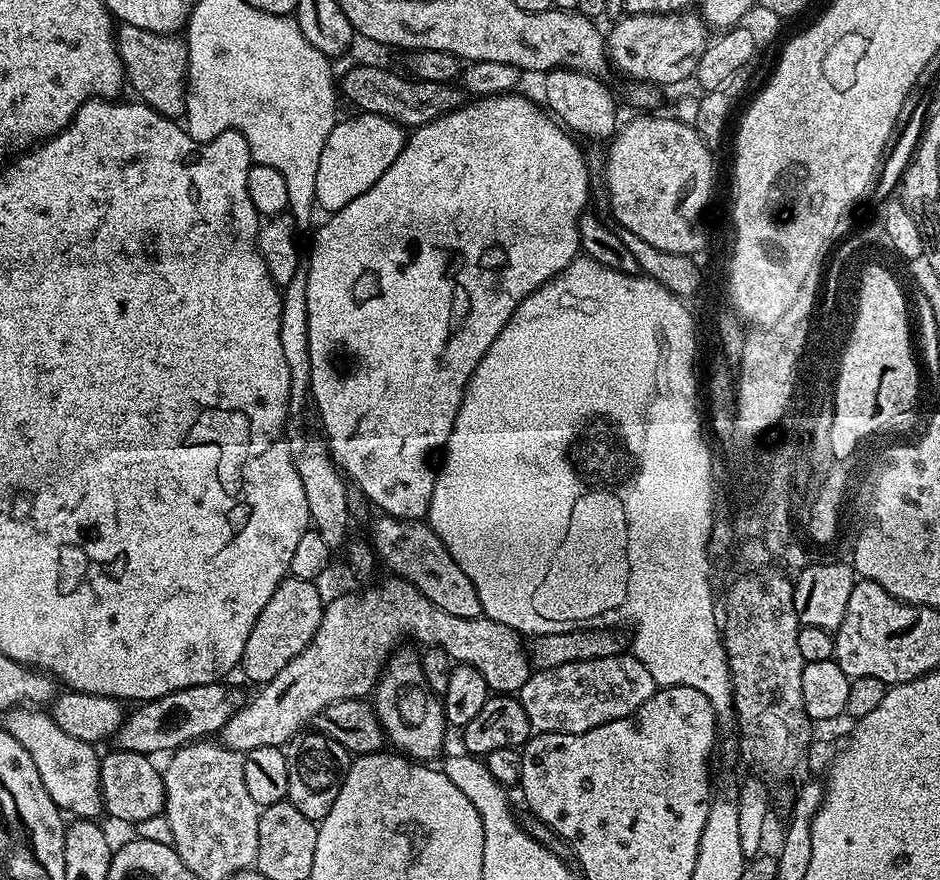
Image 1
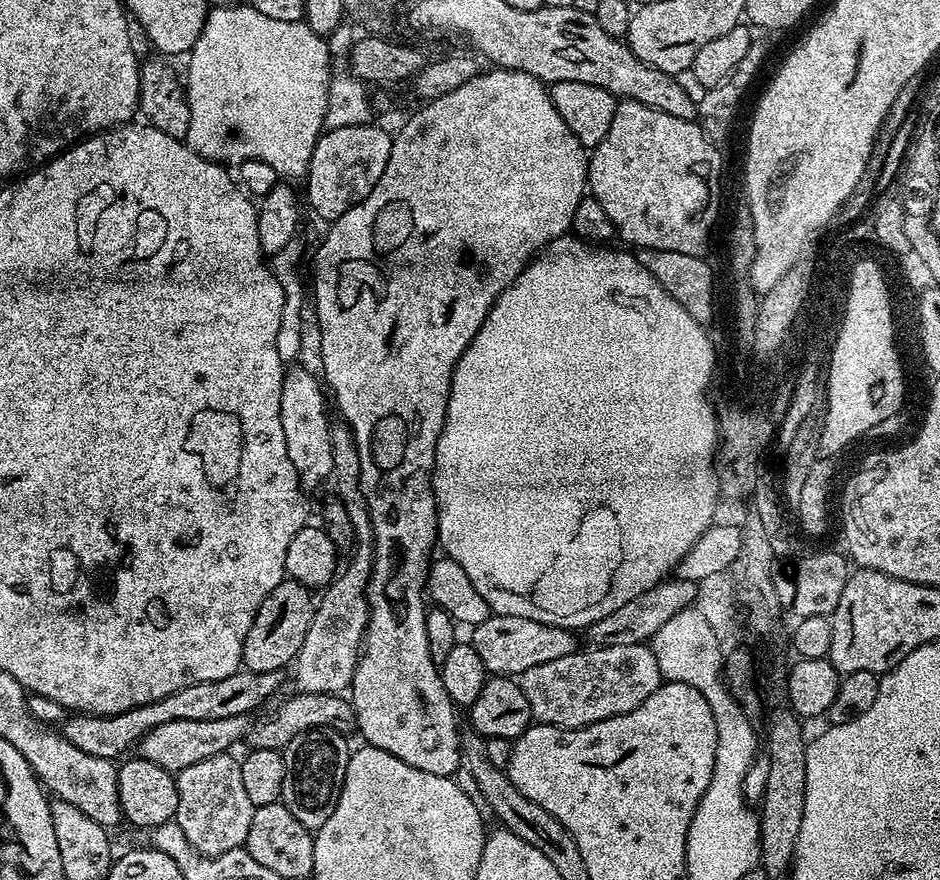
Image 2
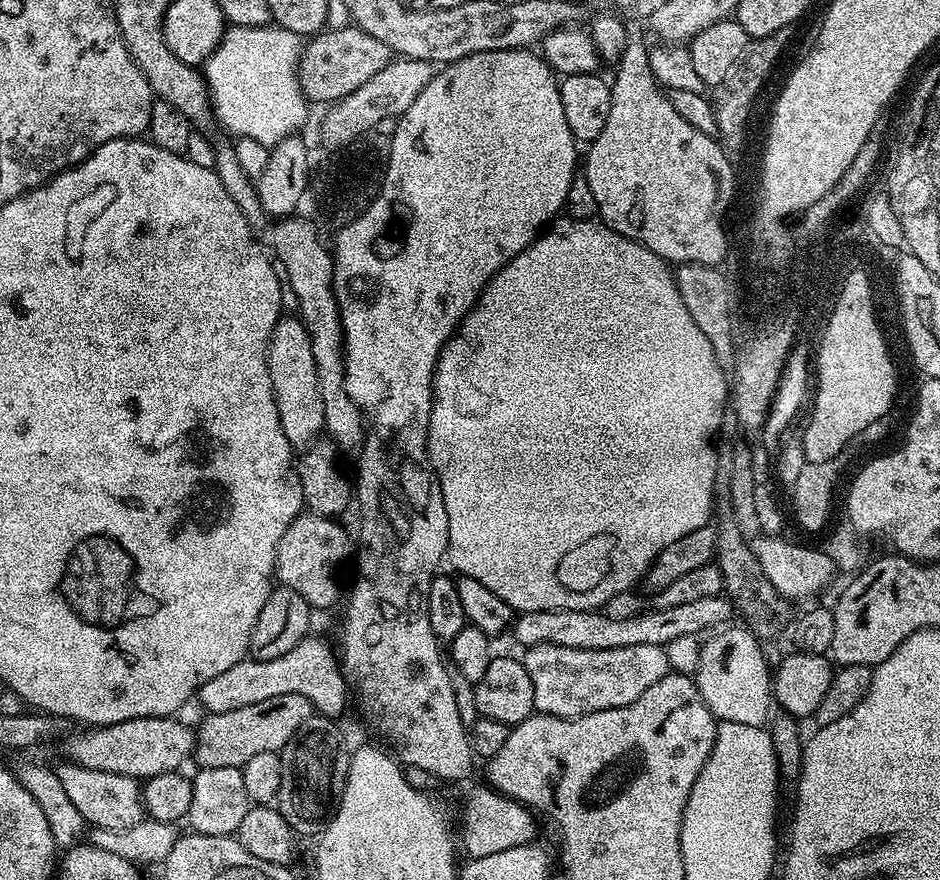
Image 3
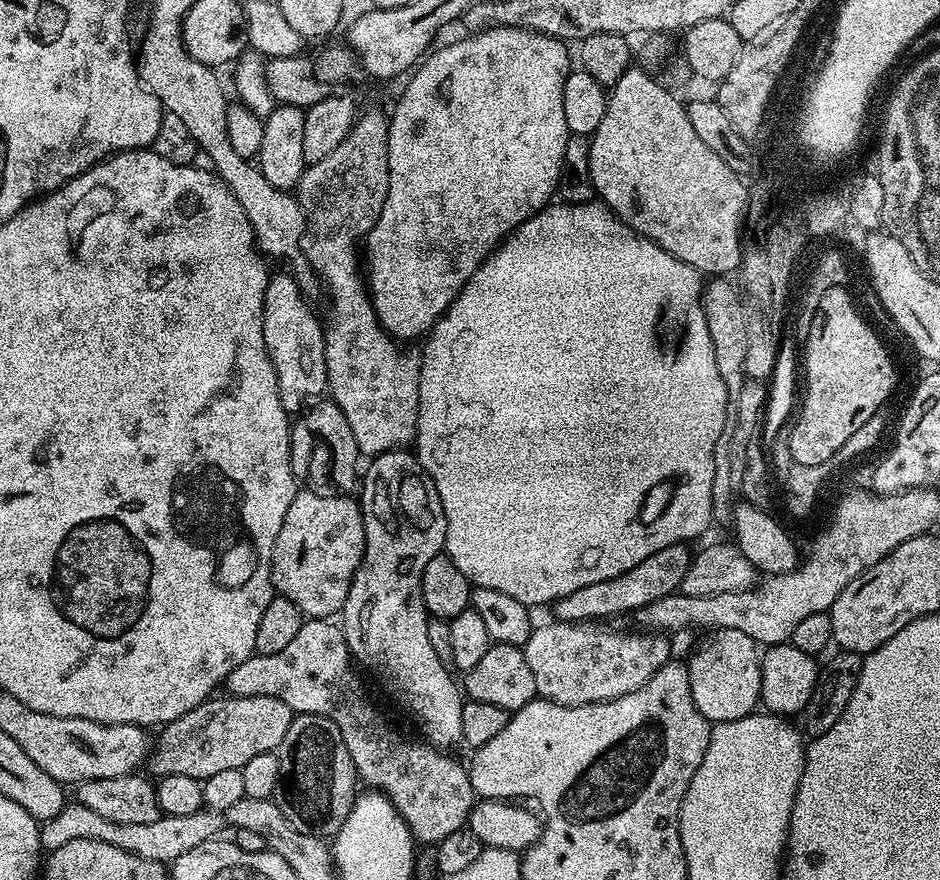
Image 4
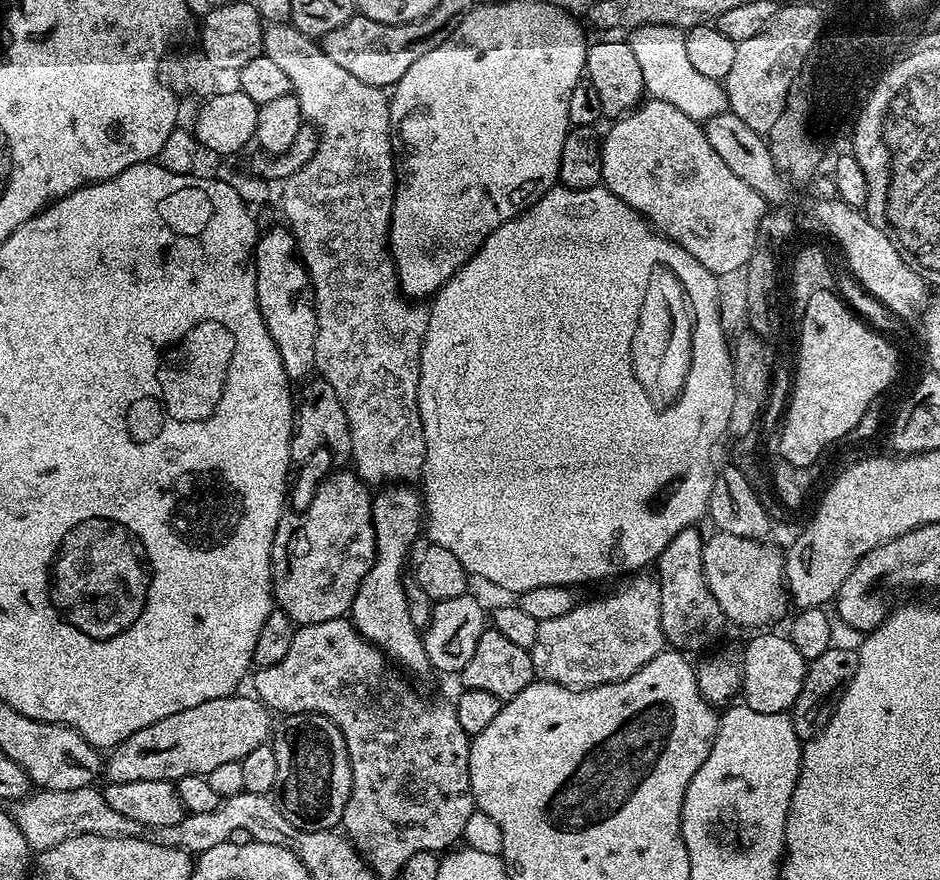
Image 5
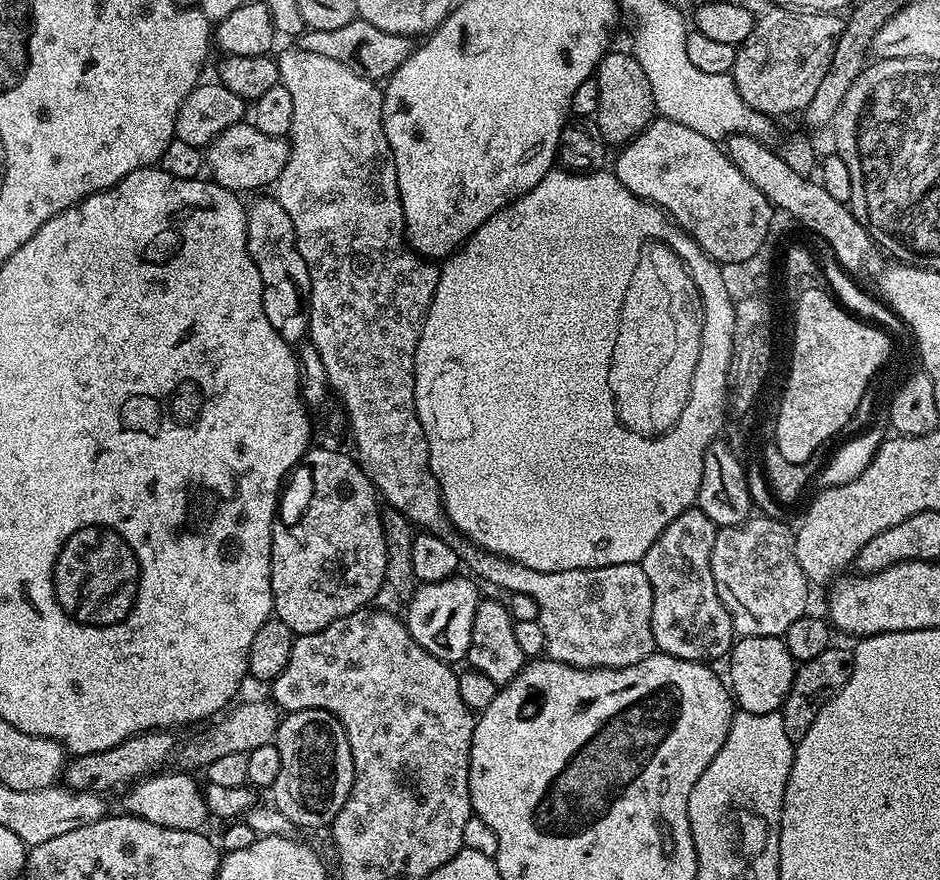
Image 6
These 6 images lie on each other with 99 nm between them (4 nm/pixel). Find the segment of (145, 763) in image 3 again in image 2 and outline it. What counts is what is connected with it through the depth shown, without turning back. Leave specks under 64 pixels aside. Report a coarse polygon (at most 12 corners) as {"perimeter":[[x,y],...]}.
{"perimeter":[[248,716],[182,718],[138,741],[139,759],[177,773],[223,756]]}

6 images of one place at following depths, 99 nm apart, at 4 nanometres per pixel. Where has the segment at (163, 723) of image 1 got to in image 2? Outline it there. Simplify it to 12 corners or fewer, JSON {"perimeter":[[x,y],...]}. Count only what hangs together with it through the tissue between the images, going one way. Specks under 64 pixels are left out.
{"perimeter":[[241,670],[117,716],[72,714],[62,734],[116,762],[154,726],[248,716],[280,672]]}

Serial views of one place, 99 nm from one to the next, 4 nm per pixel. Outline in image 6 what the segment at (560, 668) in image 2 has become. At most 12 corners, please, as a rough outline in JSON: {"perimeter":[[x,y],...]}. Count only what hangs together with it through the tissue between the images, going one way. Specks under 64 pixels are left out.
{"perimeter":[[458,551],[534,598],[547,659],[625,668],[657,651],[641,563],[543,573]]}

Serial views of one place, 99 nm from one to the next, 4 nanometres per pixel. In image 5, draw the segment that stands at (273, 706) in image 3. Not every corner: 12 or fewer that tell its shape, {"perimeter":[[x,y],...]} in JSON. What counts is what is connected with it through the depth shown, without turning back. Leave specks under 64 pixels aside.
{"perimeter":[[255,695],[178,710],[107,753],[107,783],[208,777],[273,735]]}

